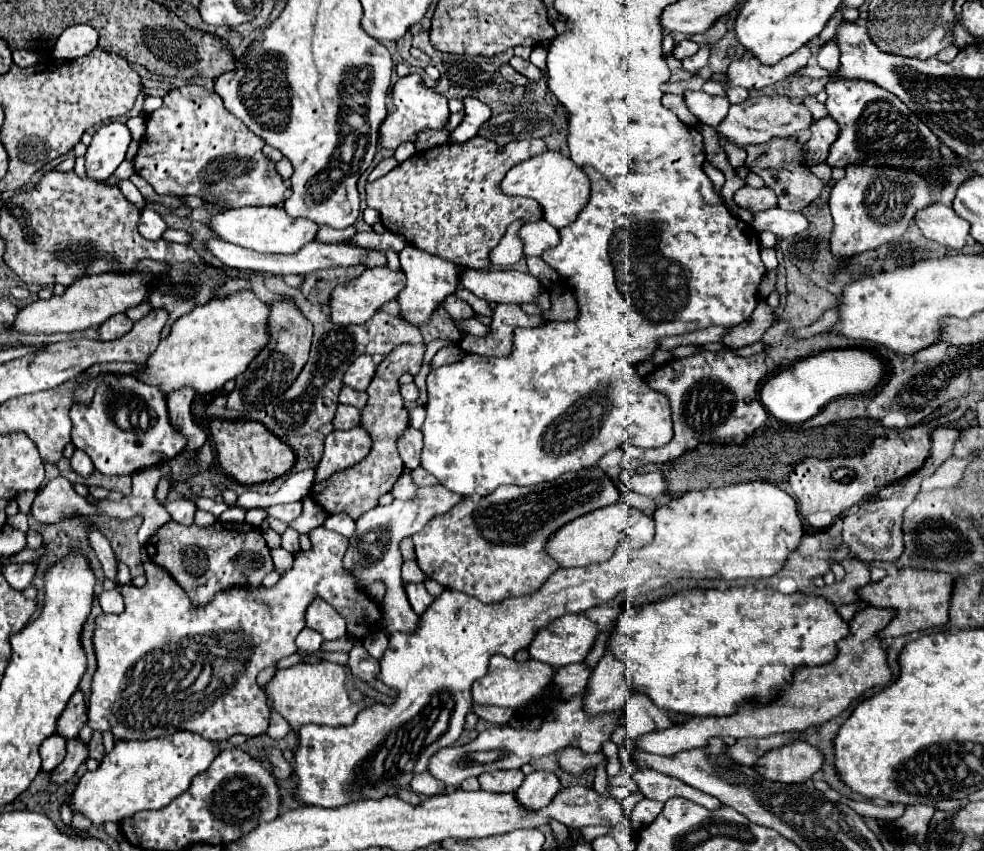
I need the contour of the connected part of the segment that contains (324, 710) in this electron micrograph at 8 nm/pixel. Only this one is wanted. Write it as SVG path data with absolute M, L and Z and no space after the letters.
M320 662L320 664L296 664L292 668L276 670L270 682L262 688L266 698L272 698L272 708L292 726L292 730L300 730L304 724L326 724L326 726L346 726L354 722L356 714L364 706L372 706L374 700L364 698L360 704L354 704L348 698L344 688L344 680L348 678L346 670L340 664Z

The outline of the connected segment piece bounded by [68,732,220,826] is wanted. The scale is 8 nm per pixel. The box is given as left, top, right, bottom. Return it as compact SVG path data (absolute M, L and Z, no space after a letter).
M174 732L156 740L116 742L112 752L104 756L98 770L86 772L72 796L68 798L72 812L92 820L96 826L106 822L122 822L140 810L158 810L168 806L176 796L186 792L192 778L204 772L218 754L218 746L198 734Z

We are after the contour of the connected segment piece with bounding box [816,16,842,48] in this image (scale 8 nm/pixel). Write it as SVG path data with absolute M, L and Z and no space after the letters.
M836 16L836 18L832 18L832 20L826 24L826 28L824 28L824 30L820 32L820 36L818 36L818 44L816 44L818 48L824 46L826 42L830 42L830 40L834 38L834 30L838 28L838 22L840 22L840 20L842 20L842 16Z

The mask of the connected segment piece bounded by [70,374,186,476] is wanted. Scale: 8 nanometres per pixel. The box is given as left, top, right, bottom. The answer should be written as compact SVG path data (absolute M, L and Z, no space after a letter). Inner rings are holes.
M106 374L94 394L92 404L72 406L70 420L72 420L72 444L84 450L102 474L110 474L110 476L126 476L126 474L138 472L140 468L152 466L160 460L156 456L158 452L164 454L164 460L170 460L180 454L184 440L186 440L182 438L182 434L170 428L170 418L166 414L166 398L162 398L162 392L138 382L132 376ZM120 396L136 396L138 400L148 404L150 424L146 430L122 430L114 422L114 418L110 416L110 400L120 398Z

